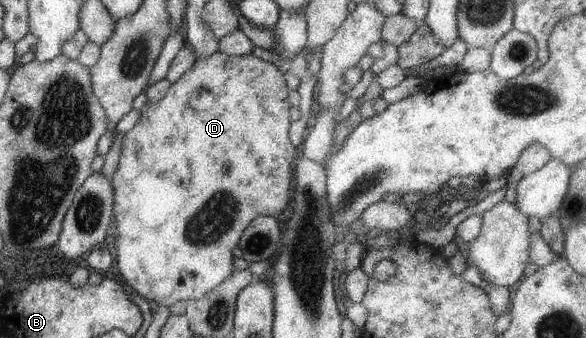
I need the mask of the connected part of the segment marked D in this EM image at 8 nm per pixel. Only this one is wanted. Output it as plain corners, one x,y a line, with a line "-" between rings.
219,51
213,52
209,57
197,58
183,75
169,85
165,95
150,103
141,112
133,127
124,133
118,166
112,174
112,215
115,217
114,232
117,237
115,245
115,263
125,283
134,289
146,301
155,301
158,306
173,305
176,301
199,299
210,289
219,285
233,272
233,256
231,250
241,237
241,233
254,217
276,217
286,206
291,197
292,177
299,153
289,141
288,127
290,120
290,105
287,103
287,92
284,75
277,66
253,55
228,56

